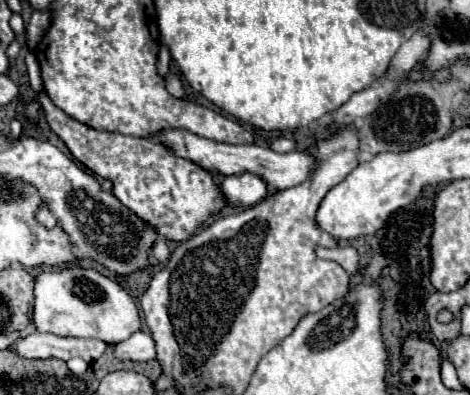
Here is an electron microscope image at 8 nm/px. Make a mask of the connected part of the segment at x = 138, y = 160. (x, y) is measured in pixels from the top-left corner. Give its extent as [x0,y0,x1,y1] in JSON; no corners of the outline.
[39,90,221,242]

